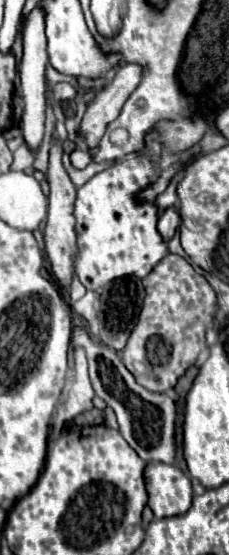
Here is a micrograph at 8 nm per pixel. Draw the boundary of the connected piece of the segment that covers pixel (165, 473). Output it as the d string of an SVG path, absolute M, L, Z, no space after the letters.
M148 462L144 468L148 506L156 518L184 514L192 506L192 482L176 466Z

